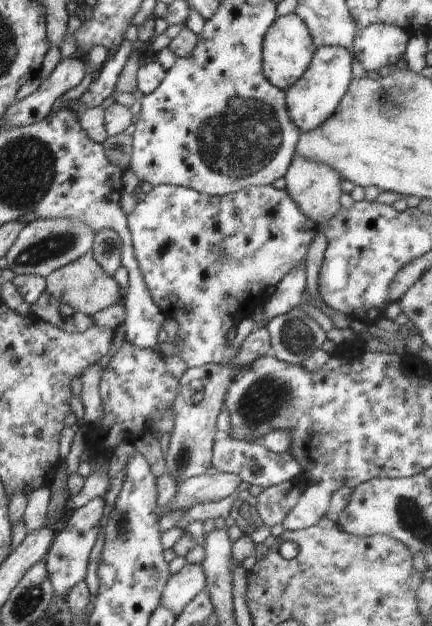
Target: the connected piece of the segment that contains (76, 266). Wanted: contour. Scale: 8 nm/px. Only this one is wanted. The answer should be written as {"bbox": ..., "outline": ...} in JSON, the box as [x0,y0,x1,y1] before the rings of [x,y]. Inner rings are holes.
{"bbox":[46,251,123,317],"outline":[[[92,251],[48,274],[46,276],[46,291],[55,300],[69,304],[75,312],[84,312],[89,317],[104,308],[121,303],[123,298],[120,286],[99,266]]]}

